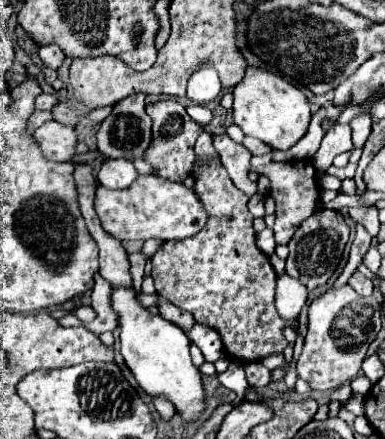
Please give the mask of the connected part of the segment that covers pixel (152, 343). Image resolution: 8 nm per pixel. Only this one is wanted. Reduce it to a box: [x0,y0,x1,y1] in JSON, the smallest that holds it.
[112,288,206,422]

